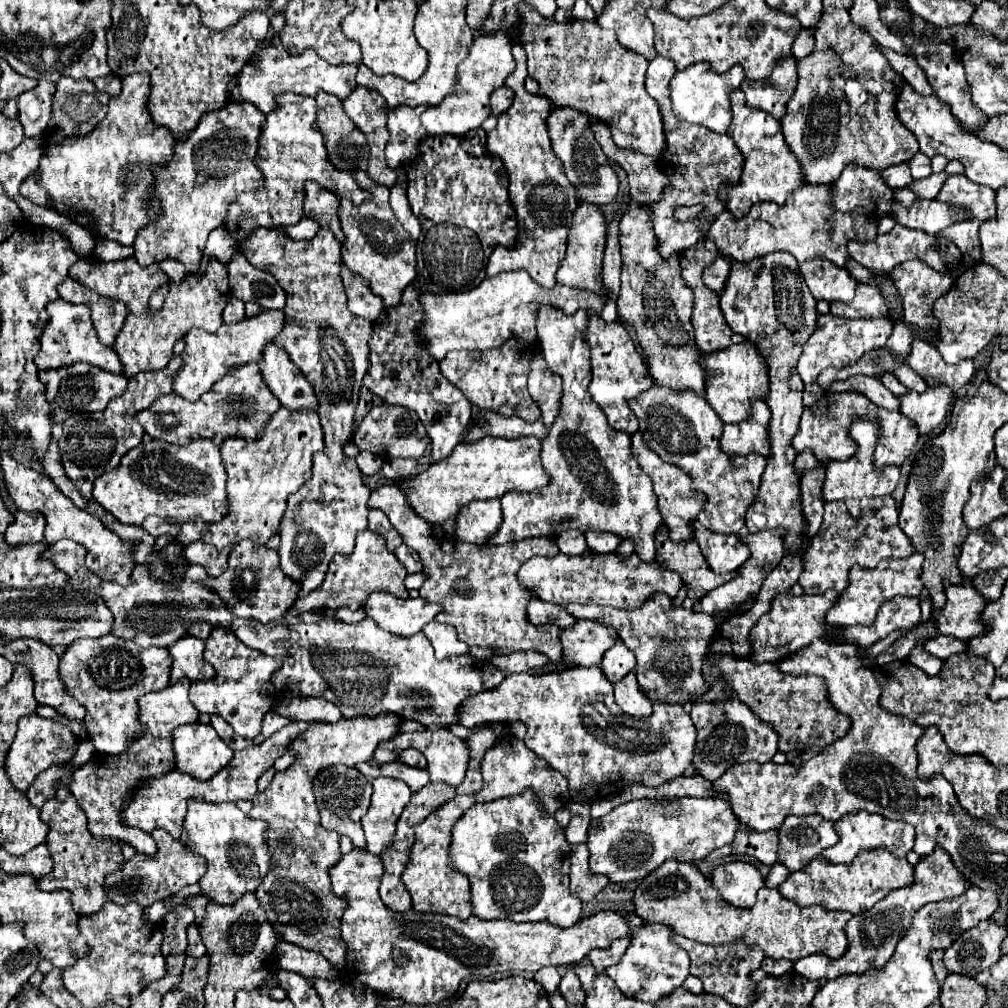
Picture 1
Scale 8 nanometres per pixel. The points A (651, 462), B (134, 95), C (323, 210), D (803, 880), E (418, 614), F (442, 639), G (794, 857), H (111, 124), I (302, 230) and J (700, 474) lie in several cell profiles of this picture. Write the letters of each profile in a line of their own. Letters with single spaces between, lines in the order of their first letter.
A
B H
C
D
E
F
G
I
J

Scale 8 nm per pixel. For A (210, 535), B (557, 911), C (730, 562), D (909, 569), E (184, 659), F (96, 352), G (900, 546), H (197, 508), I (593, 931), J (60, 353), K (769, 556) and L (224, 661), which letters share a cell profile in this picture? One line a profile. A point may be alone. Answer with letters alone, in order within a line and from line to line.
A
B
C
D
E
F J
G
H
I
K
L

